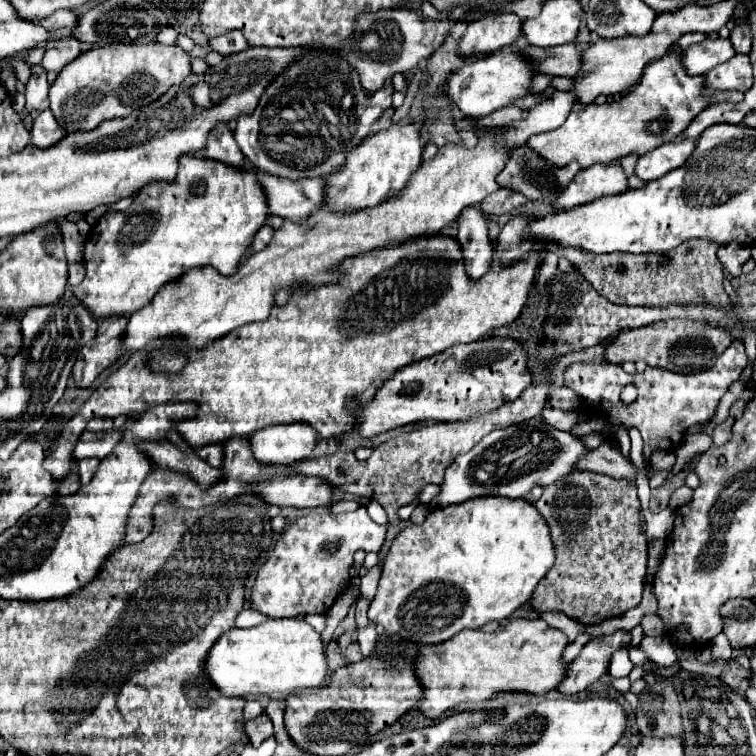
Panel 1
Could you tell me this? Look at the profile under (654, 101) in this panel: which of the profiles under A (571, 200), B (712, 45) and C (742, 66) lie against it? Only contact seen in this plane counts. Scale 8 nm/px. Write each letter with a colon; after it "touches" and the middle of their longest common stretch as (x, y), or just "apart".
A: touches (598, 164)
B: touches (683, 68)
C: touches (717, 92)

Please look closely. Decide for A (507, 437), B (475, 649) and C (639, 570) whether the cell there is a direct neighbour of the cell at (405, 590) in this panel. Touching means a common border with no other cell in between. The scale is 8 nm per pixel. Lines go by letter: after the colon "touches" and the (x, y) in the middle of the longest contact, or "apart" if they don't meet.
A: touches (477, 497)
B: touches (451, 637)
C: touches (551, 544)

